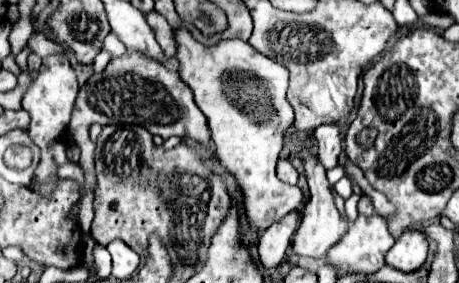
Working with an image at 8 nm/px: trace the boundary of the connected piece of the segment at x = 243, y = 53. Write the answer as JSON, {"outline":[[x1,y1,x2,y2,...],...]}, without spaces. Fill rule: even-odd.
{"outline":[[187,30,175,32,177,44,179,44,179,76,181,80,193,90,195,102,199,110,205,114,211,140,215,142,217,156,221,164,227,168,227,172,239,182,243,196,245,196,245,210,249,222,263,232,269,224,281,220,291,210,297,210,303,206,303,190,297,186,289,186,281,182,275,174,277,158,283,148,283,134,293,124,293,106,287,100,287,88,289,88,289,70,285,66,269,60,267,56,259,54,251,44,241,40,223,40,213,48,205,48]]}

